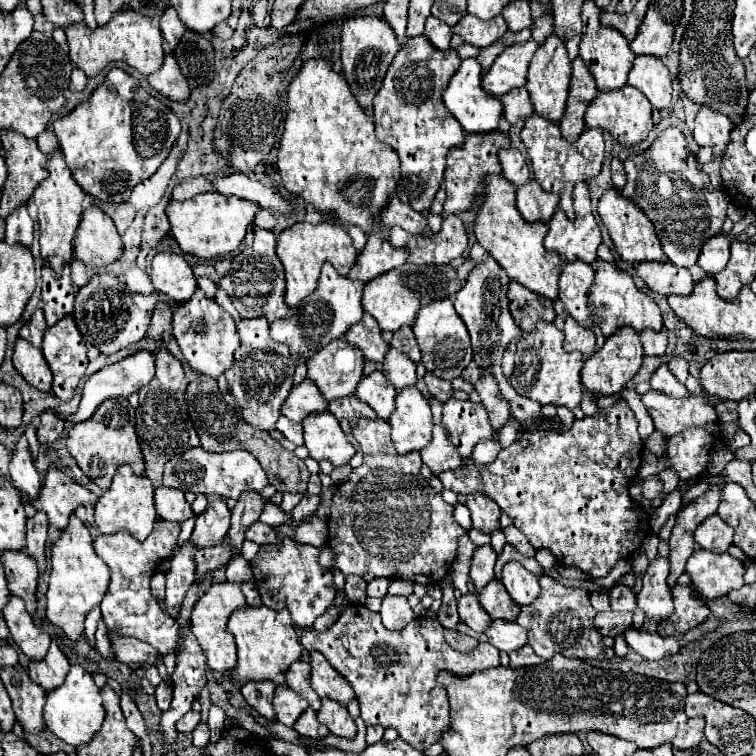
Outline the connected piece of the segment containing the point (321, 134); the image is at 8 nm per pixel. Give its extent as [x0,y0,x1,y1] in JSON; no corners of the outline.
[277,59,399,233]

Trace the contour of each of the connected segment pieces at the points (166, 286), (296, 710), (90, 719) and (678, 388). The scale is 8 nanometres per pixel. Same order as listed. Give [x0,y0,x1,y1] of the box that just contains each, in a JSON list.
[[151,251,197,301],[273,687,309,727],[43,665,105,747],[651,365,687,397]]

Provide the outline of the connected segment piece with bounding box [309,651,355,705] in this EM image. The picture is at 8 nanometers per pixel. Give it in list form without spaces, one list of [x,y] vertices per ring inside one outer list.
[[[311,651],[309,665],[311,665],[311,687],[321,699],[329,697],[347,705],[355,697],[351,685],[343,679],[343,675],[339,675],[331,667],[331,663],[327,663],[327,659],[323,659],[323,655]]]

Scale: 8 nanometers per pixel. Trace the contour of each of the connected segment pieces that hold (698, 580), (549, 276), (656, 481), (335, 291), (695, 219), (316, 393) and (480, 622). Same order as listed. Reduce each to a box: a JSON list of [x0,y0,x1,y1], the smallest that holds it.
[[687,549,743,601],[473,175,563,299],[643,475,663,499],[271,263,365,361],[621,125,729,267],[281,379,327,423],[457,593,491,633]]

